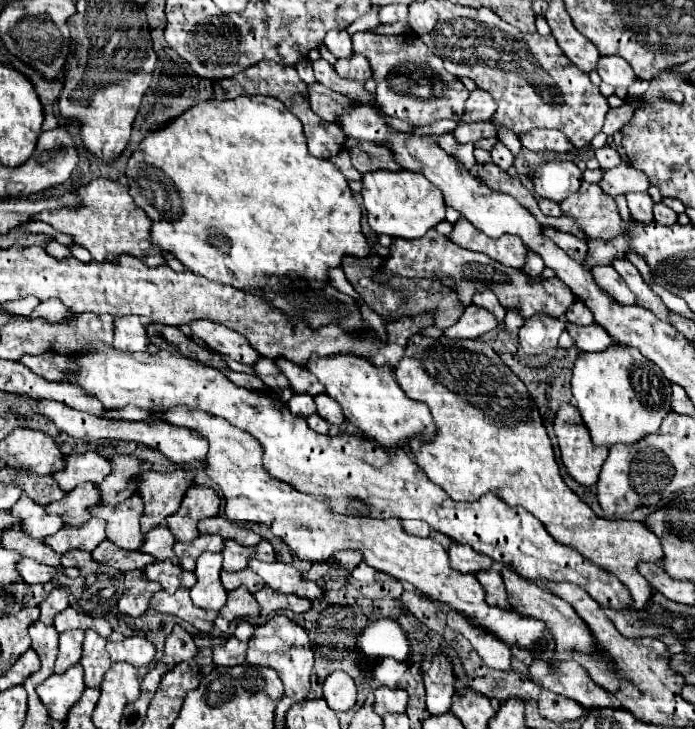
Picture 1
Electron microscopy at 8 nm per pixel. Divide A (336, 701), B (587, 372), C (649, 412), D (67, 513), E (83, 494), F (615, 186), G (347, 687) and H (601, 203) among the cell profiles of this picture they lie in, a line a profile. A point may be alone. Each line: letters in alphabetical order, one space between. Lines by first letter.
A G
B C
D E
F
H

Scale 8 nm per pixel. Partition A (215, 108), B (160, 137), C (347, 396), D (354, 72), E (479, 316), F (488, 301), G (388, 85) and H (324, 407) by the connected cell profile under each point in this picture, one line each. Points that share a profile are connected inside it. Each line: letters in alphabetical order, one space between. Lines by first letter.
A B
C
D
E
F
G
H

